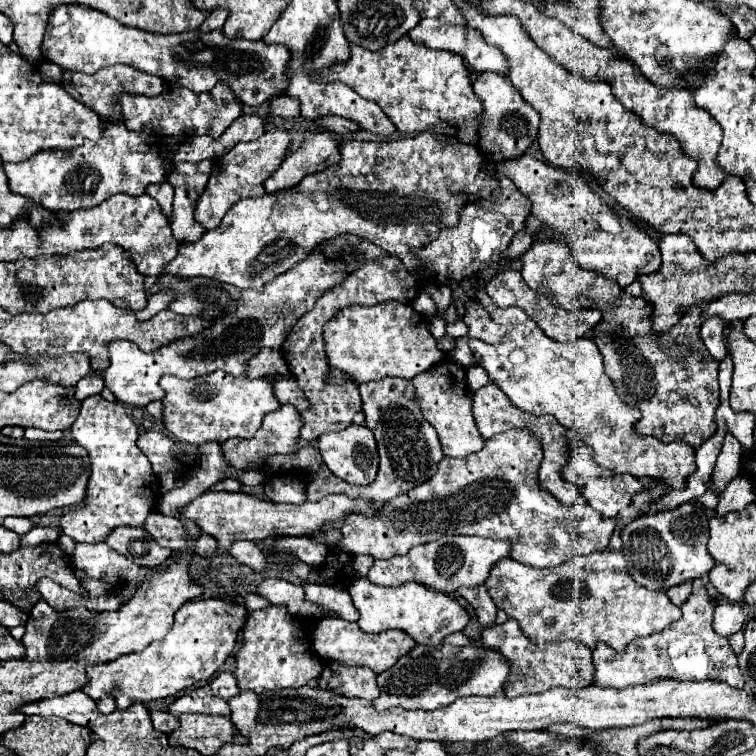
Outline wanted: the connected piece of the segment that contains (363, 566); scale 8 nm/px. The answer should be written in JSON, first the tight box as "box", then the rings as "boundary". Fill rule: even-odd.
{"box":[354,556,374,576],"boundary":[[[356,556],[354,558],[354,570],[356,570],[356,576],[366,576],[370,566],[372,566],[374,558],[372,556]]]}

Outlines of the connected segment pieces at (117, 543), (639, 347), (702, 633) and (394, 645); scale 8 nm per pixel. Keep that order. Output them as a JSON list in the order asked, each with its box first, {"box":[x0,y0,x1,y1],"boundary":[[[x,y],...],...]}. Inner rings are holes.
[{"box":[104,526,172,568],"boundary":[[[120,526],[110,532],[104,542],[118,554],[144,568],[156,568],[172,554],[170,548],[162,548],[144,528]]]},{"box":[520,238,720,448],"boundary":[[[562,238],[534,240],[520,256],[520,262],[526,284],[540,294],[544,292],[552,304],[572,310],[572,304],[584,298],[602,310],[602,320],[596,324],[592,340],[604,356],[604,372],[612,378],[618,396],[642,414],[636,432],[662,442],[684,440],[694,448],[716,434],[714,412],[720,406],[718,362],[700,340],[700,306],[684,308],[678,324],[668,332],[652,332],[652,304],[630,296],[606,276],[584,270]]]},{"box":[592,580,744,688],"boundary":[[[702,580],[692,582],[692,596],[680,606],[682,616],[676,624],[666,628],[660,634],[644,636],[632,640],[624,652],[616,652],[608,644],[598,644],[592,652],[596,680],[594,684],[608,688],[626,688],[632,684],[644,684],[644,680],[672,678],[676,681],[717,680],[732,684],[736,688],[744,688],[744,678],[738,670],[738,660],[734,650],[730,648],[724,636],[718,636],[712,630],[714,608],[708,600],[708,590]]]},{"box":[311,617,416,674],"boundary":[[[333,617],[319,620],[312,631],[311,644],[318,656],[326,662],[342,662],[346,666],[368,666],[374,674],[392,668],[402,656],[406,656],[416,646],[416,642],[406,632],[388,630],[380,634],[366,634],[360,632],[357,623]]]}]

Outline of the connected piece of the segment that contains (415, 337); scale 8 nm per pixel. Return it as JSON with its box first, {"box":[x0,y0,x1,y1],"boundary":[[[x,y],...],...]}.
{"box":[324,302,444,384],"boundary":[[[384,302],[374,306],[348,306],[336,312],[324,326],[324,348],[328,364],[340,368],[358,384],[400,376],[412,380],[416,374],[444,360],[444,352],[428,330],[428,318],[408,304]]]}

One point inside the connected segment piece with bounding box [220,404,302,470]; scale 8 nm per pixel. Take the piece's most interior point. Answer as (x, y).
(279, 434)

